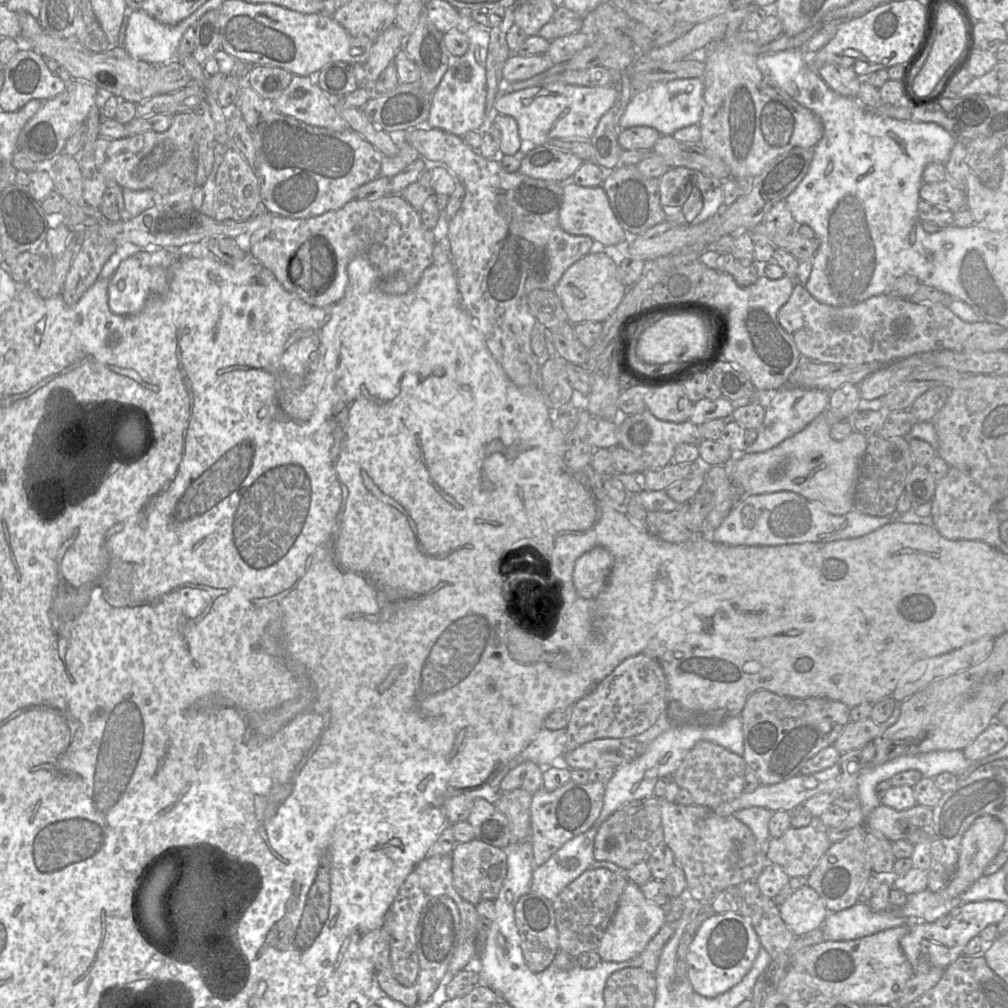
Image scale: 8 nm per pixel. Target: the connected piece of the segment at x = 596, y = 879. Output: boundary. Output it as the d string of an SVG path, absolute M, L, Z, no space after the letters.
M607 868L586 870L566 886L552 901L560 950L575 959L580 954L596 951L616 912L628 878Z

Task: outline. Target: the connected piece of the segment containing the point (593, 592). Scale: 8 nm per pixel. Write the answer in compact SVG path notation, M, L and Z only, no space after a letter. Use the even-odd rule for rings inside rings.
M595 547L582 554L575 562L573 583L577 593L585 599L594 599L606 586L614 558L604 547Z

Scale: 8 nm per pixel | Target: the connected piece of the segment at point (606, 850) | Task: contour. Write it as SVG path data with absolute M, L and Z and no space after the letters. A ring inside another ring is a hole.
M659 798L639 799L621 807L603 822L595 836L594 858L629 870L634 865L647 861L663 839Z

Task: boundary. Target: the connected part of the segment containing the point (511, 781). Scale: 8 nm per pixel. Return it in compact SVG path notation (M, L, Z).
M525 761L507 774L499 786L499 792L523 789L534 795L542 787L543 768L532 761Z

